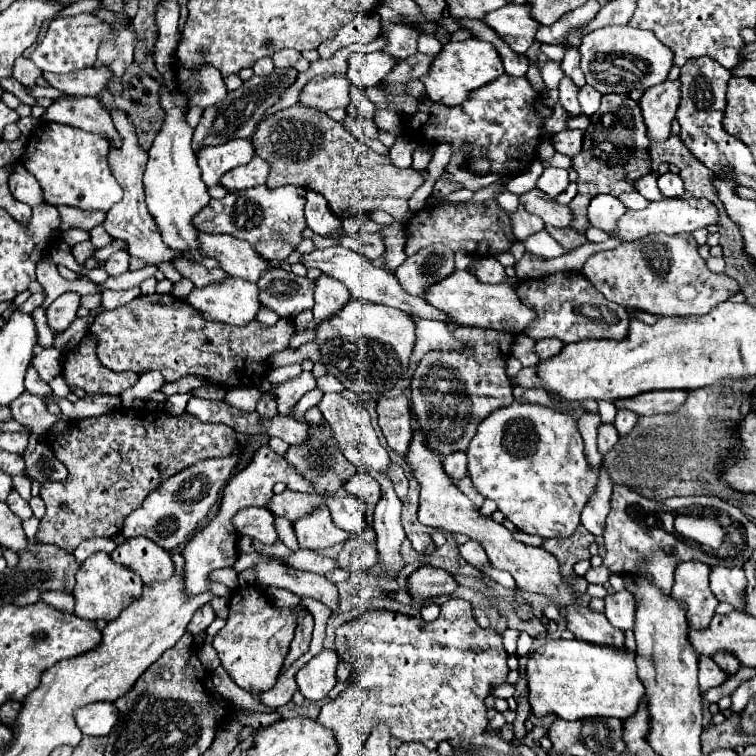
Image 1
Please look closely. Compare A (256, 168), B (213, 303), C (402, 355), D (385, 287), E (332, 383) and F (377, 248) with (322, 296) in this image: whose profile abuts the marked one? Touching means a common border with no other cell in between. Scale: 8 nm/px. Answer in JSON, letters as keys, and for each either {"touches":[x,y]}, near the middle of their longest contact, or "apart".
{"A":"apart","B":"apart","C":{"touches":[336,312]},"D":{"touches":[340,281]},"E":"apart","F":"apart"}

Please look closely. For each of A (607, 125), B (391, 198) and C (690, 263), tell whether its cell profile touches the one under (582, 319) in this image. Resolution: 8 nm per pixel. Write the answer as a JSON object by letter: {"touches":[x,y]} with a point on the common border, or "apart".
{"A":"apart","B":"apart","C":{"touches":[602,293]}}

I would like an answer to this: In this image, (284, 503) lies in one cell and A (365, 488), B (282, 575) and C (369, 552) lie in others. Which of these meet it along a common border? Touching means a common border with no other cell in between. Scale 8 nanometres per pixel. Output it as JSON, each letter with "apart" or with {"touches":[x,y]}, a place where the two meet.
{"A":"apart","B":"apart","C":"apart"}

